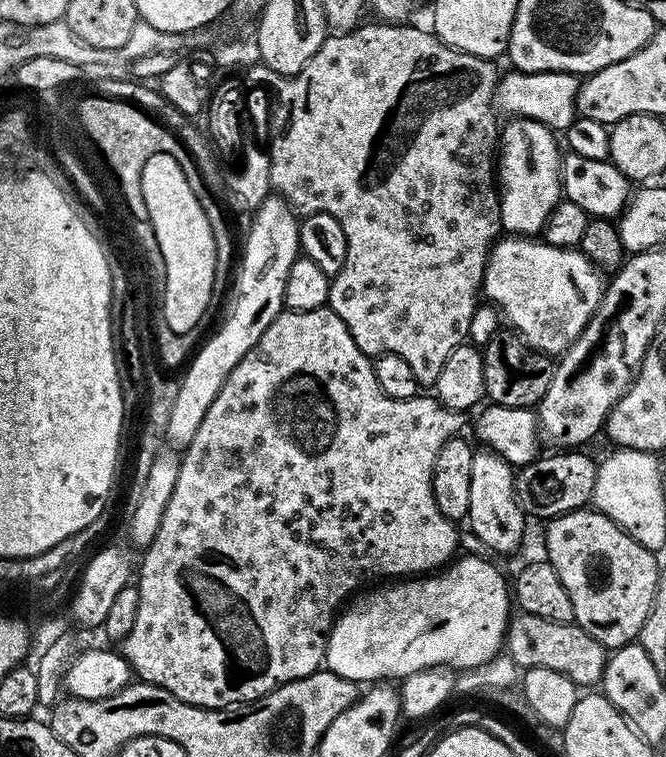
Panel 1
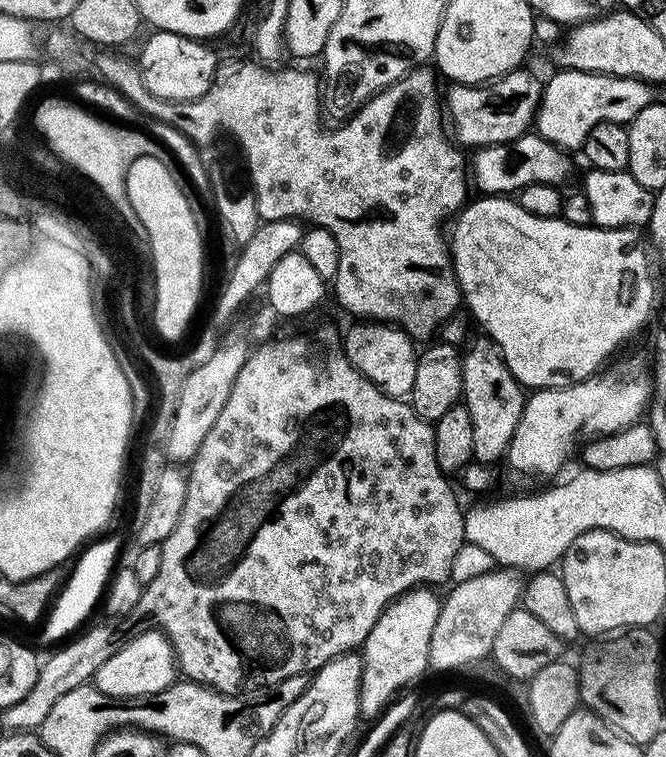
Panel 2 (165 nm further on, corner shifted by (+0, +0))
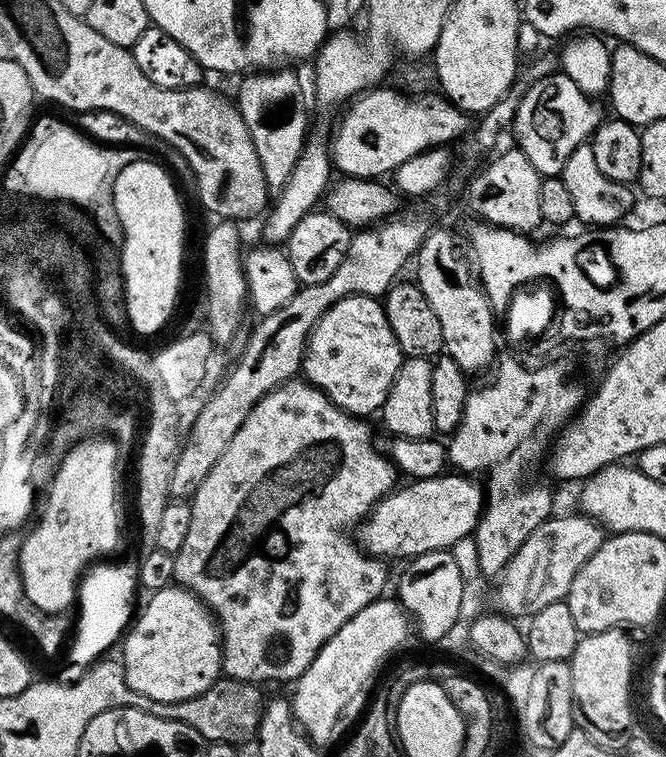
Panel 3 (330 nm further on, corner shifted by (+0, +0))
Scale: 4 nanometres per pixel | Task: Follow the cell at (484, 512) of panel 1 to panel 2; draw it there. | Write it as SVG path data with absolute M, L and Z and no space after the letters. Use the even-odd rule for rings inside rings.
M491 343L476 344L463 353L462 382L464 394L462 406L470 414L470 426L474 426L474 450L472 459L477 464L492 466L495 460L503 461L508 444L514 438L514 430L520 421L526 399L525 389L510 374L503 356Z

